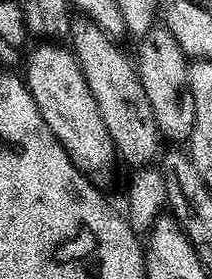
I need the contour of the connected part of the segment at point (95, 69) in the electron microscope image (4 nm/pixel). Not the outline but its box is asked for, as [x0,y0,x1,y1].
[69,18,161,168]

